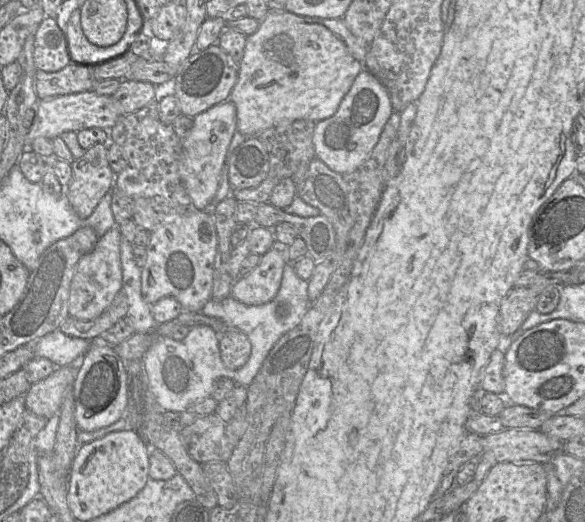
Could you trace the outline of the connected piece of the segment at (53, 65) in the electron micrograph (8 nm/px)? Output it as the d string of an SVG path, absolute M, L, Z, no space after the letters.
M45 17L40 23L34 42L34 63L37 70L56 72L70 63L68 43L56 19Z

